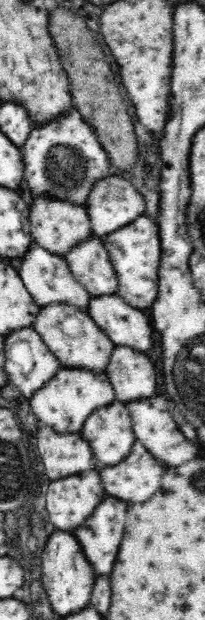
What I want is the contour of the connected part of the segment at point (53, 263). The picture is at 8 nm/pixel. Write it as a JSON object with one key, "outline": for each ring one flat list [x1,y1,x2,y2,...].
{"outline":[[32,242,25,257,21,260,19,275,40,310,51,304,64,303,87,312,90,293,75,279,64,257,54,255,40,247,38,243]]}

